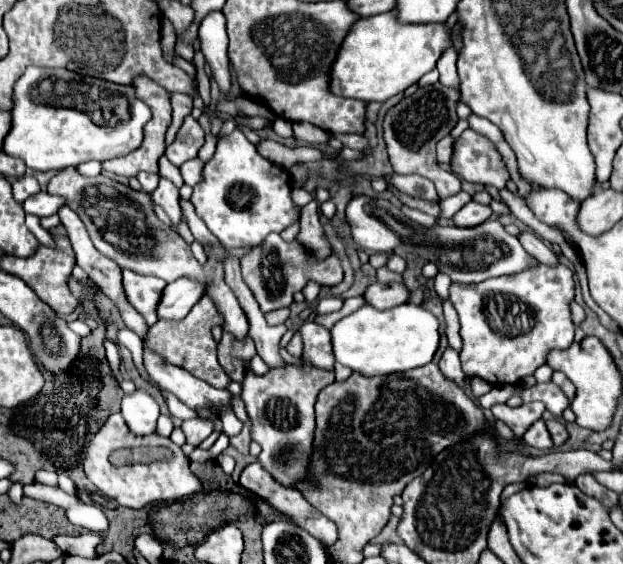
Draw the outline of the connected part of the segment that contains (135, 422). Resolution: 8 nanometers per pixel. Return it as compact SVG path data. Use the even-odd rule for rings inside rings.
M135 390L129 396L123 396L121 414L133 434L153 434L159 418L157 402L143 390Z

